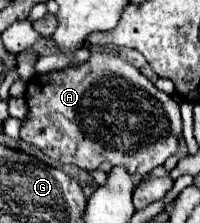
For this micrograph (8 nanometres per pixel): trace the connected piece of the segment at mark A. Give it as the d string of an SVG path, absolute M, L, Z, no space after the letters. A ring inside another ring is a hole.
M92 53L90 59L76 69L66 67L62 71L32 77L26 89L26 103L28 119L24 119L20 139L36 145L60 163L72 163L88 171L94 171L108 161L114 167L126 167L126 171L134 177L142 177L162 165L170 155L176 155L182 141L182 97L176 93L162 93L132 63L120 59L118 55Z

